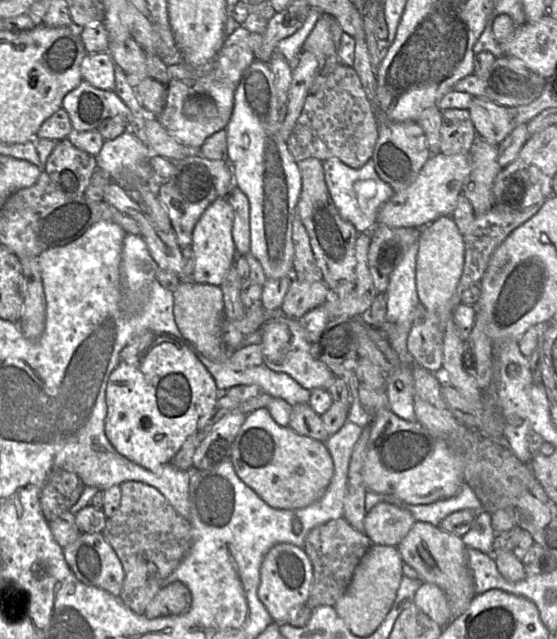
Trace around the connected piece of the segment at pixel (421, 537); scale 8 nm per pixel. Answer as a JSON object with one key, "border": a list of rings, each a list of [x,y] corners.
{"border":[[[415,522],[397,546],[403,563],[412,567],[422,583],[435,584],[446,594],[452,619],[462,615],[476,596],[474,582],[466,560],[466,545],[462,538],[447,533],[427,522]]]}

